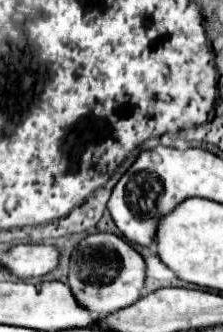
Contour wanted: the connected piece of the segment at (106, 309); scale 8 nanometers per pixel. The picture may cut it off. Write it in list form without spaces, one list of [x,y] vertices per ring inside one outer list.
[[[90,234],[86,236],[70,258],[68,284],[74,288],[74,298],[80,306],[92,310],[92,314],[108,316],[120,308],[138,300],[138,292],[144,286],[144,258],[122,238],[114,234]]]

